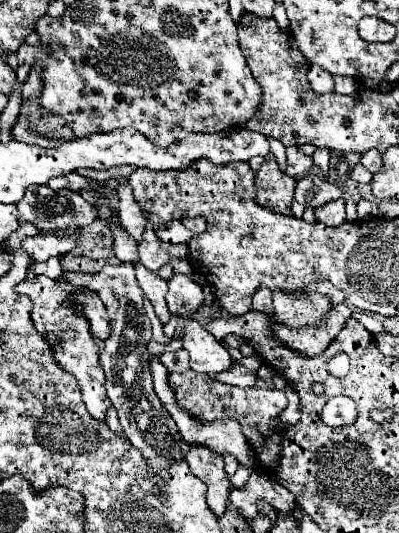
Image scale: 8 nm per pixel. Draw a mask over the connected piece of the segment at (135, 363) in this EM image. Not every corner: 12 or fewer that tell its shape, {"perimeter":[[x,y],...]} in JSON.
{"perimeter":[[59,259],[29,273],[95,291],[111,339],[105,389],[153,471],[181,459],[181,435],[153,391],[151,323],[135,265],[95,275]]}

